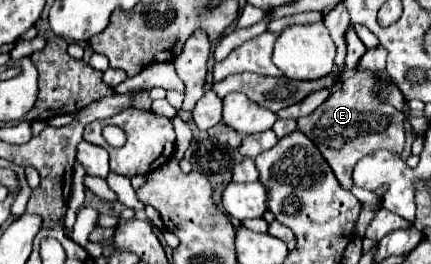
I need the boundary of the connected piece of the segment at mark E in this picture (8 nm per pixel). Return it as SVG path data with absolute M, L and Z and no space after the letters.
M372 72L352 74L346 78L342 88L334 90L326 102L320 104L320 108L298 120L298 130L318 146L344 188L354 186L352 170L356 162L366 156L366 152L388 150L402 154L404 148L404 114L394 110L390 104L382 104L374 92L376 78Z

